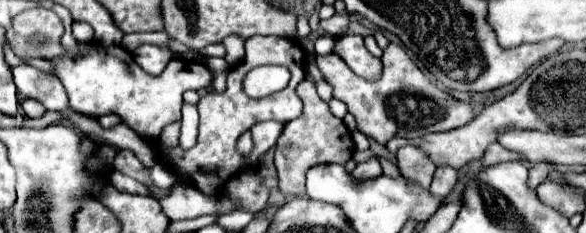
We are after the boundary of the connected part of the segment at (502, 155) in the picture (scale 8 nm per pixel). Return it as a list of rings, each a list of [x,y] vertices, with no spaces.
[[[492,143],[492,145],[486,149],[486,155],[484,155],[484,159],[482,159],[482,165],[484,165],[484,167],[492,167],[494,163],[504,163],[504,161],[524,161],[524,157],[518,155],[516,151],[504,149],[504,147],[498,145],[498,143]]]

